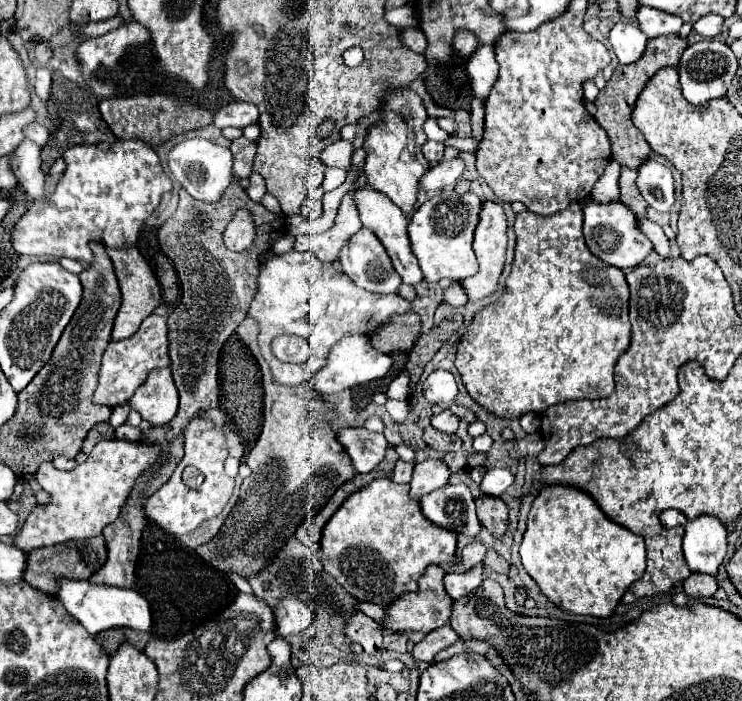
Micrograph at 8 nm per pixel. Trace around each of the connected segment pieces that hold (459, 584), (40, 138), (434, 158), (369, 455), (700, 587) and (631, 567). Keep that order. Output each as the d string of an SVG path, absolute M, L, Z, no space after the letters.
M477 564L477 566L473 566L467 574L455 574L455 576L453 576L455 580L445 580L447 594L449 594L453 600L457 600L459 596L469 594L469 592L473 592L475 588L479 588L479 584L483 582L481 570L483 570L483 564Z
M33 122L33 124L29 124L29 126L25 128L25 136L27 136L29 140L37 142L39 146L45 146L45 142L49 140L49 130L47 130L43 124Z
M427 140L423 144L423 156L427 158L429 164L437 164L443 160L443 150L445 150L445 144L443 142L433 142L433 140Z
M363 426L339 428L335 436L349 454L355 470L361 474L371 472L385 458L385 450L389 446L383 434L369 432Z
M691 574L683 582L683 590L689 598L709 598L717 592L717 582L709 574Z
M549 484L535 496L519 548L529 576L563 610L607 618L627 588L645 572L643 538L615 524L581 488Z

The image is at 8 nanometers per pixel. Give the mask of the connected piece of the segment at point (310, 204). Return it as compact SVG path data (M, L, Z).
M305 198L303 206L301 206L301 216L303 218L309 218L309 220L315 220L323 214L323 208L321 208L321 200L313 200L313 198Z

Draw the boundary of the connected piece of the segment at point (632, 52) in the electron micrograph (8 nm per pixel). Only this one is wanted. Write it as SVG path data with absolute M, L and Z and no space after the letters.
M617 22L611 28L609 42L619 64L633 64L637 62L647 46L647 36L631 22Z

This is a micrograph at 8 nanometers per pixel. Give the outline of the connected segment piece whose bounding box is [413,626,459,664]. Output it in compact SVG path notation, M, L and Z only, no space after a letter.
M441 626L441 628L429 632L419 644L415 644L413 656L415 656L415 660L423 660L423 662L431 664L437 652L455 644L457 640L459 640L459 636L457 636L457 632L453 632L451 626Z

